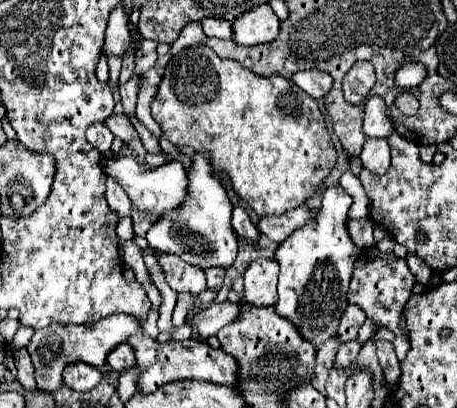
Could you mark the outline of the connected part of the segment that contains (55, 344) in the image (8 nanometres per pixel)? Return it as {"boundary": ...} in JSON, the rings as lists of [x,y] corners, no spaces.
{"boundary":[[[112,314],[90,326],[50,324],[42,330],[36,330],[36,334],[32,336],[28,344],[28,352],[32,356],[32,364],[36,370],[34,374],[36,374],[38,388],[44,392],[58,390],[62,386],[62,370],[66,364],[72,364],[72,362],[86,362],[100,368],[102,364],[106,364],[108,352],[116,348],[118,344],[126,342],[128,336],[132,336],[136,330],[138,330],[138,324],[134,322],[132,316],[126,316],[126,314]]]}

